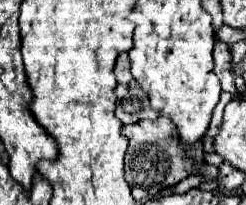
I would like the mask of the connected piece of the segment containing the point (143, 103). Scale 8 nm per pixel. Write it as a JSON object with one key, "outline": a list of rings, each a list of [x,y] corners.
{"outline":[[[131,81],[127,85],[117,85],[115,87],[117,95],[117,109],[115,115],[117,119],[127,125],[127,123],[137,123],[141,119],[157,119],[159,113],[149,107],[149,99],[139,87],[139,83]]]}

